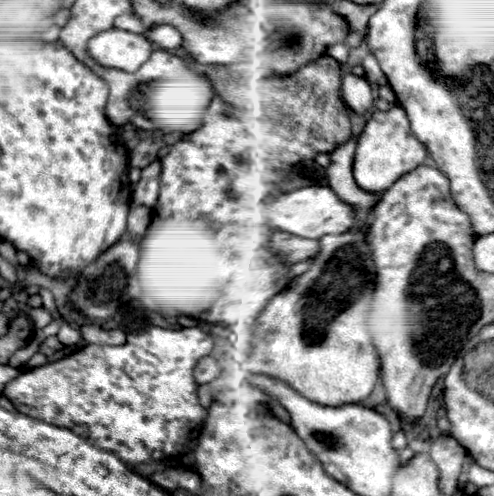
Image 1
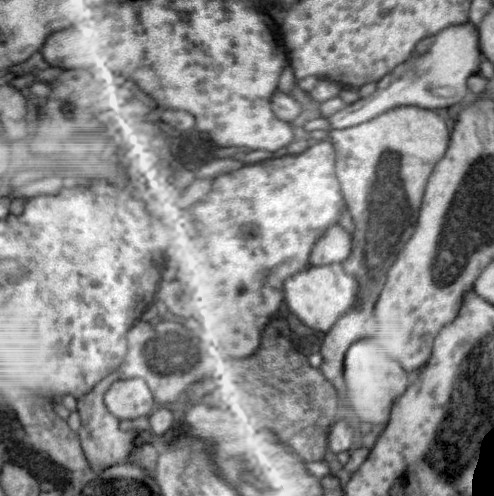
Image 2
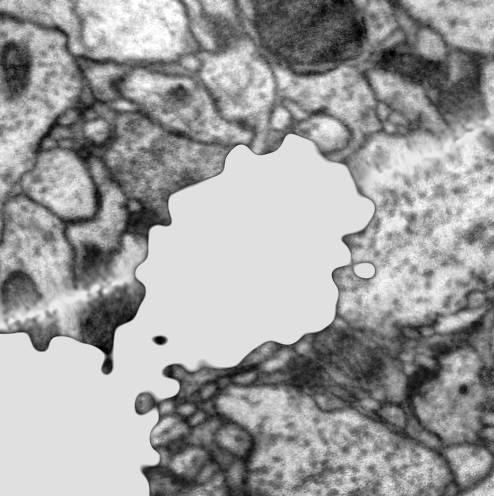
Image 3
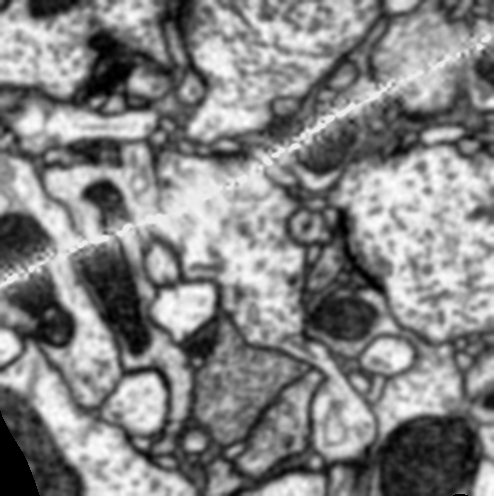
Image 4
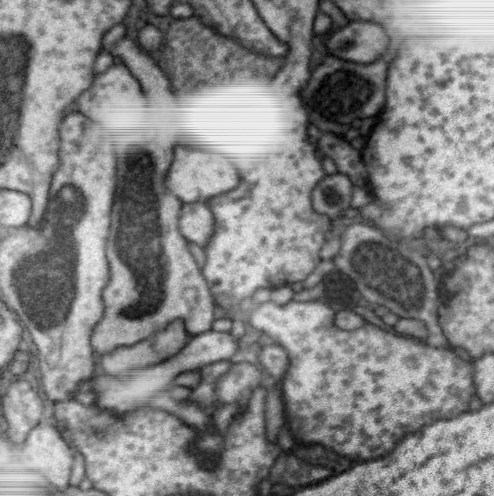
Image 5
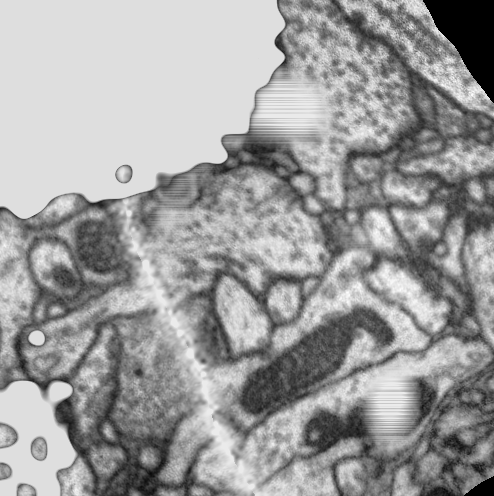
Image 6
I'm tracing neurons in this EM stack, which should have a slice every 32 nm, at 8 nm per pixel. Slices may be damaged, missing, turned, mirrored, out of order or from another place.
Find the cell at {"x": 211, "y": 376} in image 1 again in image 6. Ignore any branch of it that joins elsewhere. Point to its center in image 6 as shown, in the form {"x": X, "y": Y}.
{"x": 365, "y": 167}

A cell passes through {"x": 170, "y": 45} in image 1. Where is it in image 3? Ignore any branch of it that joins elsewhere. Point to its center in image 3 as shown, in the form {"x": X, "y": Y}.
{"x": 281, "y": 119}

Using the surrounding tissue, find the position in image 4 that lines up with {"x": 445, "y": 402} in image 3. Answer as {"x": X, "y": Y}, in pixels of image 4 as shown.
{"x": 414, "y": 56}

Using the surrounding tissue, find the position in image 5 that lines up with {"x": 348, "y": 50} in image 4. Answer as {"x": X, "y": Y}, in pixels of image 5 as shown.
{"x": 432, "y": 350}

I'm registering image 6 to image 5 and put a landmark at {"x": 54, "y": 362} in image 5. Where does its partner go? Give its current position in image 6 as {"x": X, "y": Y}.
{"x": 457, "y": 368}

